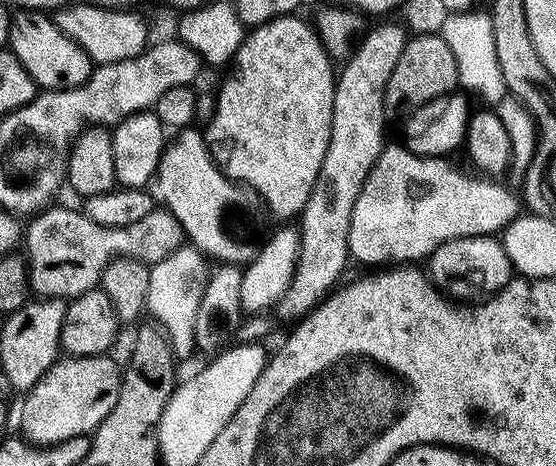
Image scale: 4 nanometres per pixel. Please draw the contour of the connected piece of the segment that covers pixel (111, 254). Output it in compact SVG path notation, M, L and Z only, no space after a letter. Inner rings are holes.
M58 205L41 210L31 221L22 241L26 247L29 288L44 299L78 298L99 286L104 269L115 258L136 258L151 267L180 249L186 239L183 226L166 207L154 207L145 218L118 228L104 227L81 210Z

